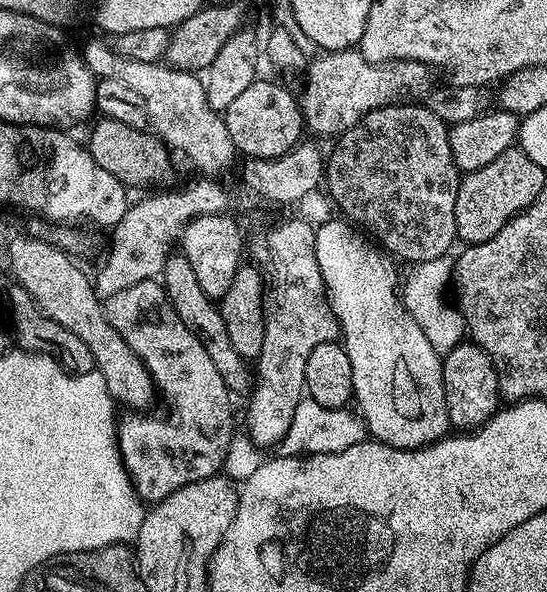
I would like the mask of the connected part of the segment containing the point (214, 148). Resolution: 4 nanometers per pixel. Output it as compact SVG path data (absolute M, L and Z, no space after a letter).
M89 41L83 45L83 56L93 76L106 81L119 79L139 94L147 103L149 125L170 150L182 149L201 169L218 169L225 173L239 157L235 143L227 132L227 123L207 99L205 82L196 72L175 69L165 63L139 63L139 59L127 59L105 41Z

